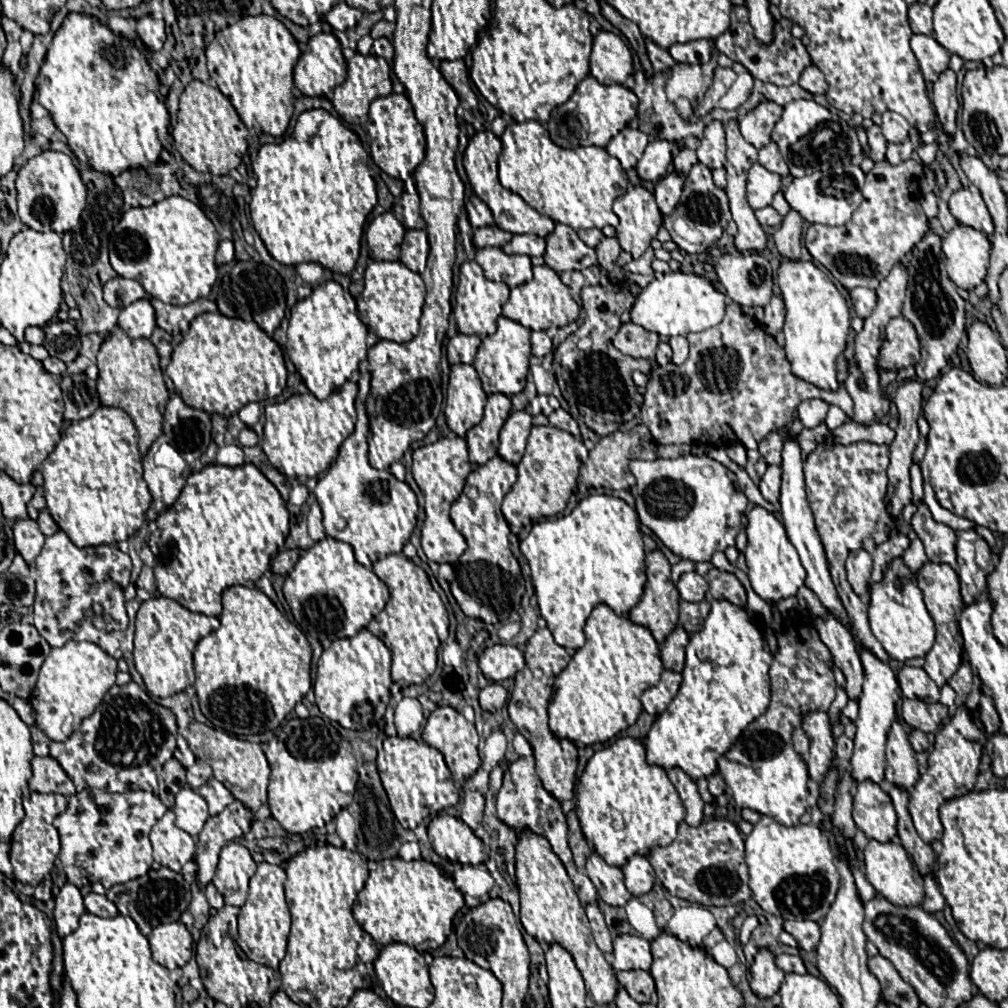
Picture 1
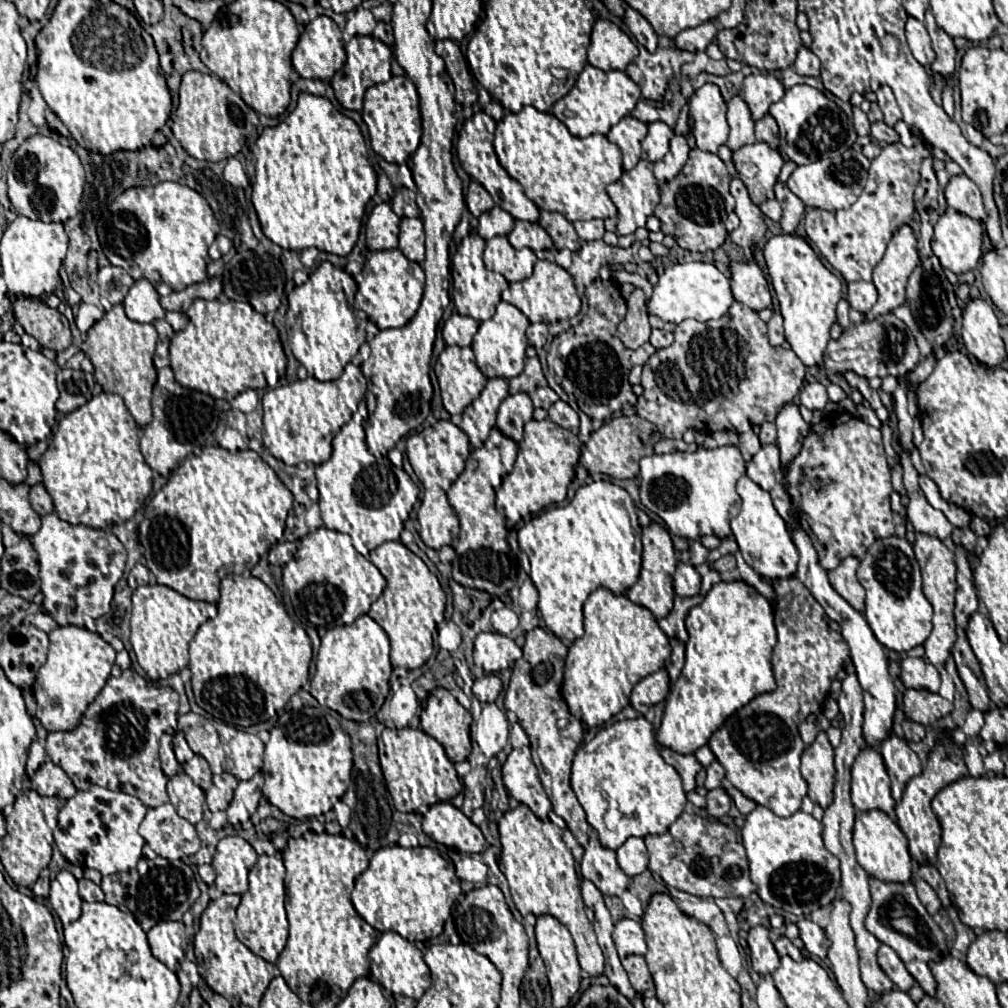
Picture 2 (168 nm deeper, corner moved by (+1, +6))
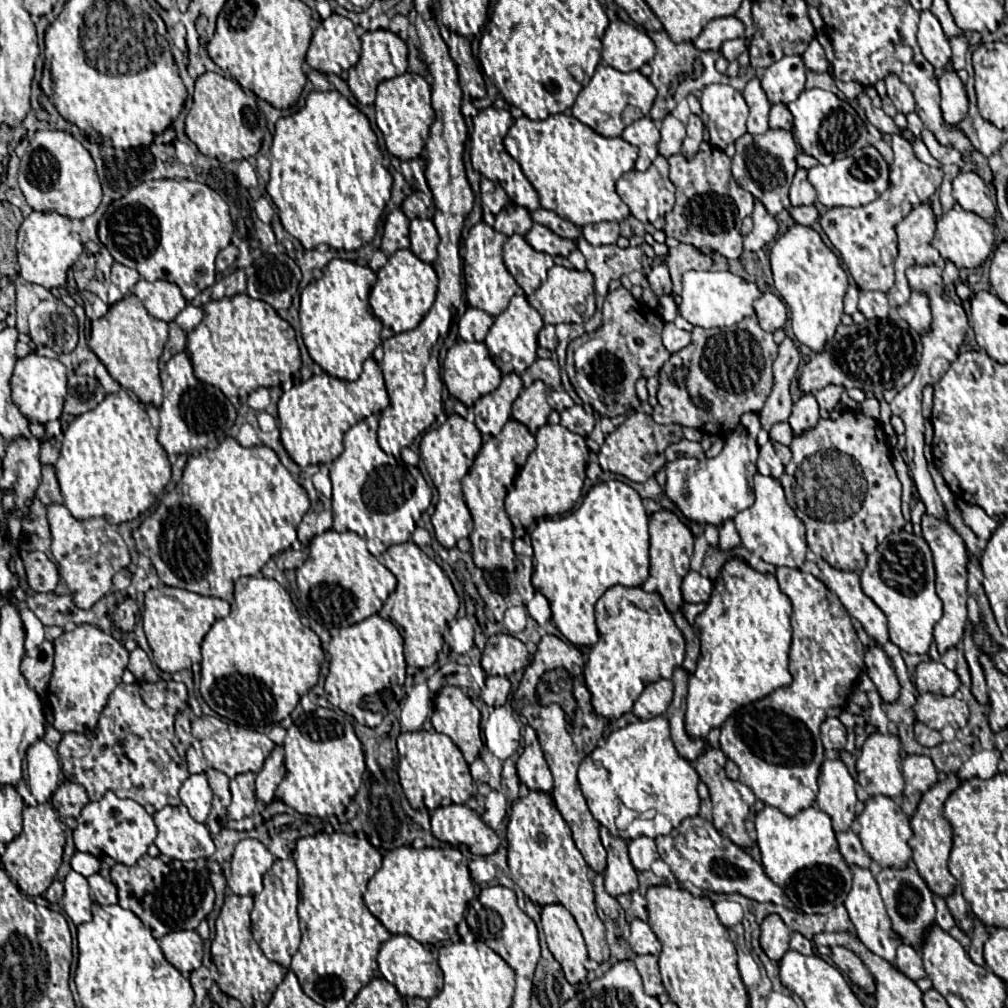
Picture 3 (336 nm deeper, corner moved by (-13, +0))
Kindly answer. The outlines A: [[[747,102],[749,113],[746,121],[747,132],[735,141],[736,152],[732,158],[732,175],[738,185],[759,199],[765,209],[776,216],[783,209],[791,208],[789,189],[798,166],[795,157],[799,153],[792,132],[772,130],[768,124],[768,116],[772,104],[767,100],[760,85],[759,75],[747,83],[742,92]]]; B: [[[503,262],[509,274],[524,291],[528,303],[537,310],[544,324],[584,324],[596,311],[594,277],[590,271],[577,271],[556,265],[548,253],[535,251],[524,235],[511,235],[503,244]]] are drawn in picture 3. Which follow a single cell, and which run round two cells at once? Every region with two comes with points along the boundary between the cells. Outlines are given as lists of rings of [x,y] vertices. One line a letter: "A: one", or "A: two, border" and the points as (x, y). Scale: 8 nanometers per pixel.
A: two, border (769, 127), (762, 134), (746, 133)
B: two, border (555, 265), (547, 272), (545, 280), (526, 296)

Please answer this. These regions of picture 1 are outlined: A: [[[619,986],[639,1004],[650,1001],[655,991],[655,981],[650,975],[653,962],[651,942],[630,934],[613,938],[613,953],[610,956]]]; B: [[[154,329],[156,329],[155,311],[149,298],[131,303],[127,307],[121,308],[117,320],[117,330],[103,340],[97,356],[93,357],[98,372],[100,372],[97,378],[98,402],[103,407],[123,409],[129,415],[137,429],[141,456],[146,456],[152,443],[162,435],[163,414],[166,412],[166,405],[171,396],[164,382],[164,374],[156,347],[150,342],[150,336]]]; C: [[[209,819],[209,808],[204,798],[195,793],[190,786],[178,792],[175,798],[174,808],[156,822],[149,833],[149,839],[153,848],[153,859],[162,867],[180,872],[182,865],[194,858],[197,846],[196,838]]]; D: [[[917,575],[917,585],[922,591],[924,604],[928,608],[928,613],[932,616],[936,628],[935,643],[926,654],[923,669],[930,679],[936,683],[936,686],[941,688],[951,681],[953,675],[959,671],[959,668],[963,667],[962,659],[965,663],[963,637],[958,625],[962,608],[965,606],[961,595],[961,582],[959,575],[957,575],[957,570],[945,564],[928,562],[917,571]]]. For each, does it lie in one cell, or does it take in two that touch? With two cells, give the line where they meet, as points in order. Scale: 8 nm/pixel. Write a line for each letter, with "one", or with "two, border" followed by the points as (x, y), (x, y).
A: two, border (648, 971), (633, 969), (615, 972)
B: two, border (117, 328), (121, 328), (131, 338), (149, 338)
C: two, border (173, 810), (175, 824), (195, 839)
D: one

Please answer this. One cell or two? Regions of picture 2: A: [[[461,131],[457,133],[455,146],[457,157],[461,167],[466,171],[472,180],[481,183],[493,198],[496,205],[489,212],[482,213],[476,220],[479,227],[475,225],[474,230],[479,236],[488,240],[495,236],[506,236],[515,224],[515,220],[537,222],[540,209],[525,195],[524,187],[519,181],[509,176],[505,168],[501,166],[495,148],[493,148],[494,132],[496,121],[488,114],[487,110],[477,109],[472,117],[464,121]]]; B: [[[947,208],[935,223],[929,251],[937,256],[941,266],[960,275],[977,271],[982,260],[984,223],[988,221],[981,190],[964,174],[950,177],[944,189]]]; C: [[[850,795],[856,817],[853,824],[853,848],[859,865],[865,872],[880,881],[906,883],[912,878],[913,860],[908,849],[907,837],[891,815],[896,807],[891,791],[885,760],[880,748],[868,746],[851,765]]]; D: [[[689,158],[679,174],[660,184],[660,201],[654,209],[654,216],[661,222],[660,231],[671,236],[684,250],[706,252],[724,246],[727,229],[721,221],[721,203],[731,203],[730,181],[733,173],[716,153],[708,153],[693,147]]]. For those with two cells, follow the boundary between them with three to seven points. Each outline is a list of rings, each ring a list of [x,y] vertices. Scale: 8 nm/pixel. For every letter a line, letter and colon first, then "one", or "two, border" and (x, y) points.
A: two, border (496, 204), (506, 210), (516, 219)
B: two, border (947, 206), (950, 205), (959, 212), (963, 212), (983, 224)
C: two, border (857, 813), (870, 808), (878, 808), (890, 815)
D: one

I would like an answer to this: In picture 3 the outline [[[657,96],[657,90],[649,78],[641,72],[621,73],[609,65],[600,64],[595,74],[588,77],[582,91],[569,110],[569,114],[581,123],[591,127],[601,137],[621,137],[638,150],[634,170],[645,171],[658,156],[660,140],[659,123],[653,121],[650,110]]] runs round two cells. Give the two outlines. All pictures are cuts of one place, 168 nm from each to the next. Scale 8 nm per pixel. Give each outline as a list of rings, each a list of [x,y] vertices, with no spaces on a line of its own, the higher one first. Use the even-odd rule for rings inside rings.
[[[600,64],[595,74],[588,77],[569,114],[601,137],[621,137],[623,130],[636,119],[650,116],[656,96],[657,90],[639,70],[621,73],[609,65]]]
[[[651,116],[636,119],[623,130],[621,138],[631,143],[638,150],[634,170],[645,171],[658,156],[658,143],[660,140],[659,123],[653,121]]]

